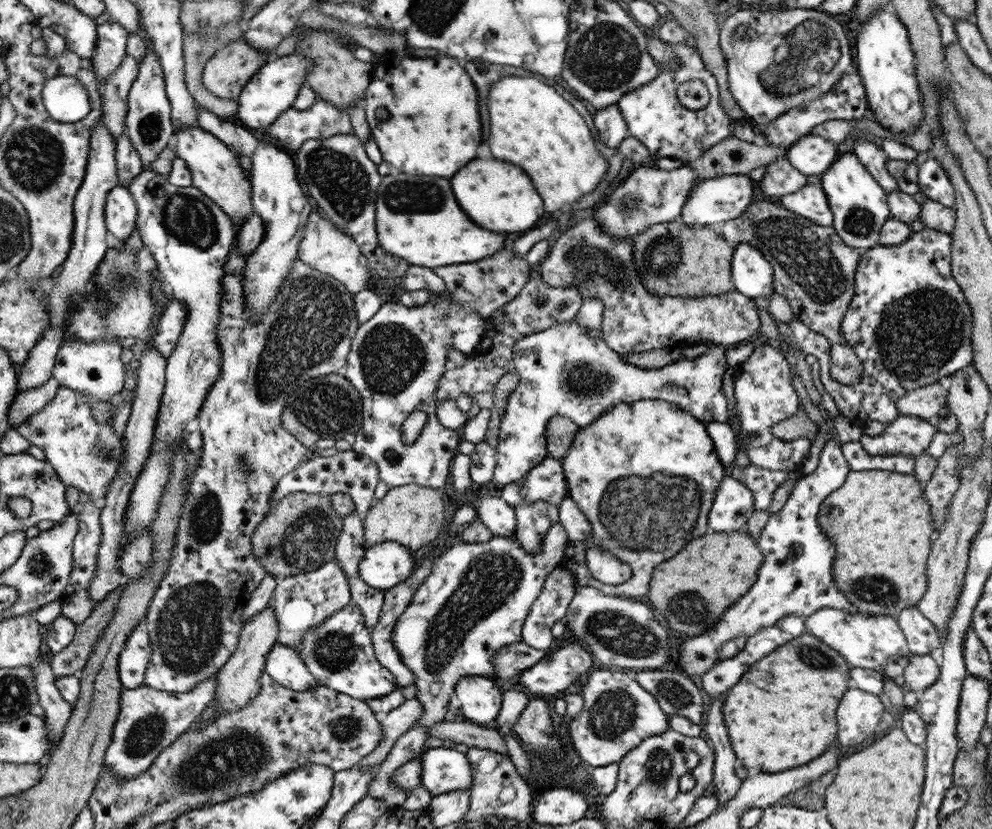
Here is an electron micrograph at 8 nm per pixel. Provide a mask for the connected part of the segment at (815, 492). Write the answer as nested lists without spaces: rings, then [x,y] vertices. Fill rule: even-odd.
[[[829,440],[820,455],[816,470],[802,475],[796,481],[785,505],[780,511],[771,514],[764,530],[755,539],[763,552],[764,560],[758,569],[757,581],[748,590],[748,594],[744,594],[744,598],[740,598],[736,606],[731,606],[720,617],[721,621],[711,629],[695,637],[677,637],[675,660],[679,672],[699,682],[719,660],[719,650],[723,644],[737,636],[754,636],[764,628],[774,626],[778,620],[789,614],[799,614],[807,618],[822,608],[862,613],[836,588],[832,574],[836,550],[818,522],[824,499],[846,482],[850,471],[842,447]]]

